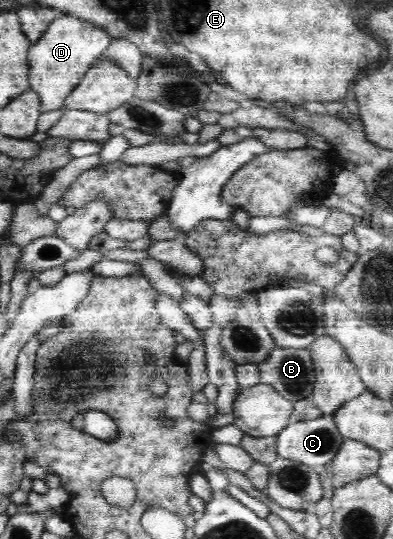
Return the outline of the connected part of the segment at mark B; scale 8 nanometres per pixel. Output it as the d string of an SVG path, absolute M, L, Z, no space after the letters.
M275 345L266 359L257 363L257 377L260 382L274 386L278 393L292 403L309 398L315 384L314 364L310 349Z

